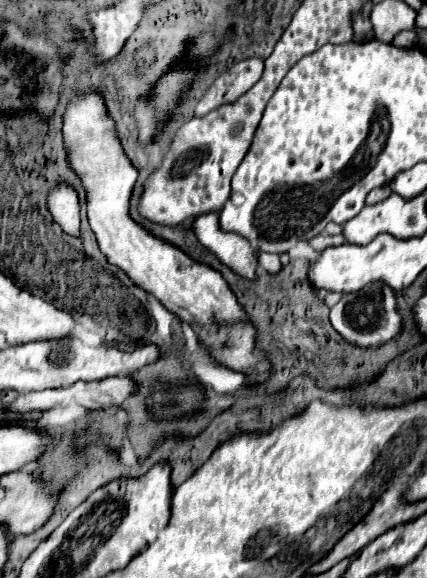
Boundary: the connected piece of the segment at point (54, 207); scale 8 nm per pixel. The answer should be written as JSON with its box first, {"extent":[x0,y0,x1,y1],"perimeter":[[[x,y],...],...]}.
{"extent":[46,184,80,238],"perimeter":[[[70,184],[54,186],[46,196],[46,208],[64,234],[80,238],[80,202]]]}

